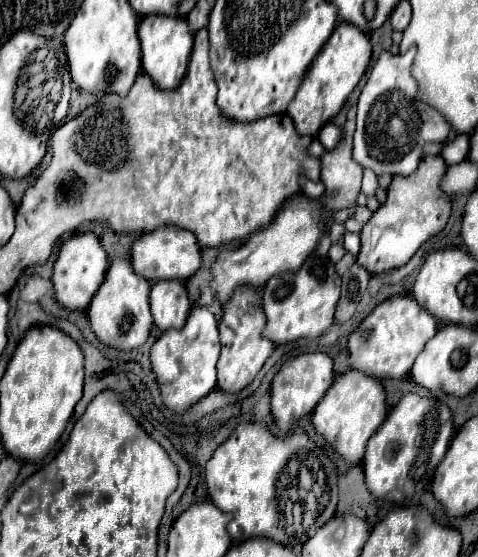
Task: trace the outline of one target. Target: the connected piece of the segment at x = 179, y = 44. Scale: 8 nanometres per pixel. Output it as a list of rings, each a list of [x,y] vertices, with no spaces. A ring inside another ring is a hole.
[[[146,16],[140,22],[138,36],[142,42],[142,68],[144,68],[144,72],[148,76],[152,76],[156,86],[160,86],[164,90],[174,90],[182,82],[182,78],[188,70],[192,42],[194,42],[194,36],[188,30],[186,18]]]

